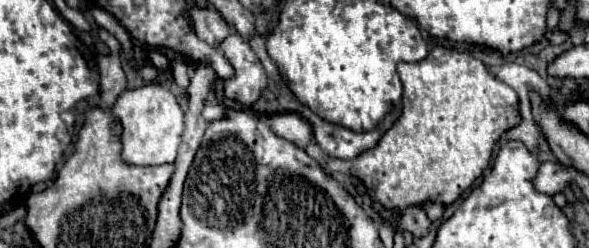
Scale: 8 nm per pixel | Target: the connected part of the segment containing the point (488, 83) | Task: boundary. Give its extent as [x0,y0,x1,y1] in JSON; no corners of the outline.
[323,47,521,213]

